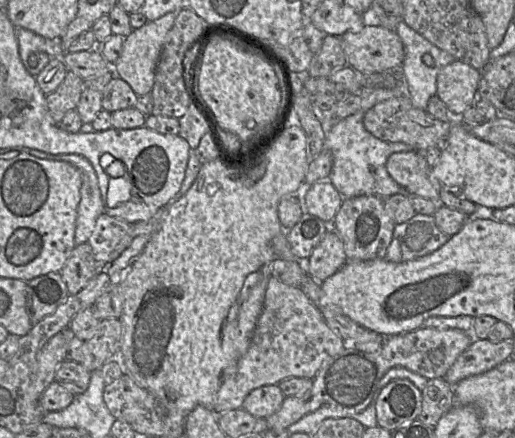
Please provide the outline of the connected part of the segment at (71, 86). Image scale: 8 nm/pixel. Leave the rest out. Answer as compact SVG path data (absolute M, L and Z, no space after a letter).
M67 71L63 82L46 96L50 118L56 124L61 122L70 110L76 110L81 97L84 80L72 71Z

